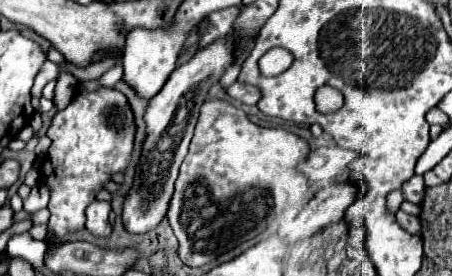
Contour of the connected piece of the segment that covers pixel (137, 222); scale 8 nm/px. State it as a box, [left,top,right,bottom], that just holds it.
[122,37,234,233]

